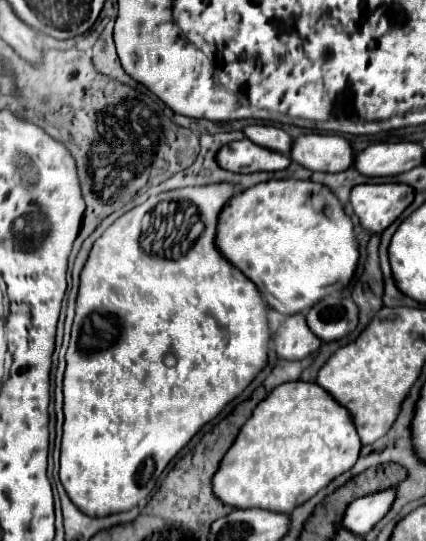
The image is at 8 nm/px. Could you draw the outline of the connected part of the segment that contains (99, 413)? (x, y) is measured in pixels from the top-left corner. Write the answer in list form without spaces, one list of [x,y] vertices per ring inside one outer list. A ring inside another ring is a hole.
[[[209,184],[209,186],[191,186],[169,190],[157,196],[151,196],[147,202],[135,206],[121,218],[117,218],[101,238],[93,244],[89,258],[81,270],[81,284],[75,302],[75,320],[71,328],[71,342],[65,354],[67,368],[63,374],[63,440],[61,440],[61,468],[59,478],[65,492],[83,508],[83,512],[91,512],[91,516],[107,516],[107,512],[127,512],[135,508],[141,500],[145,500],[165,466],[171,458],[197,434],[197,430],[213,420],[227,402],[237,398],[249,382],[257,376],[257,372],[267,362],[267,344],[269,344],[269,326],[265,316],[265,302],[257,290],[257,286],[245,278],[237,268],[233,268],[215,248],[215,228],[217,216],[223,204],[237,192],[233,184]],[[151,212],[149,230],[143,232],[143,218]]]

